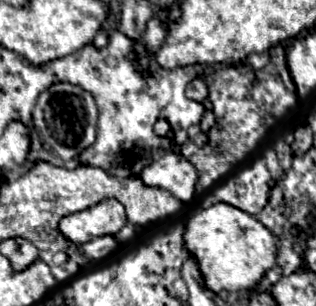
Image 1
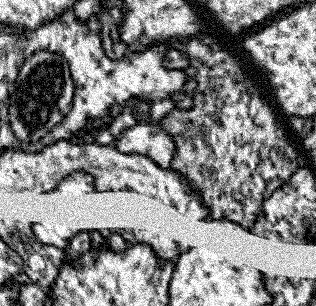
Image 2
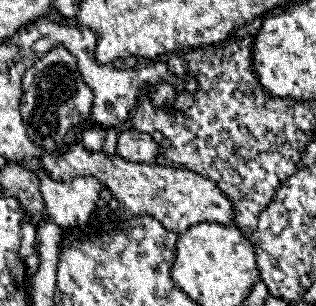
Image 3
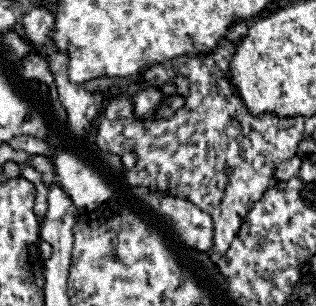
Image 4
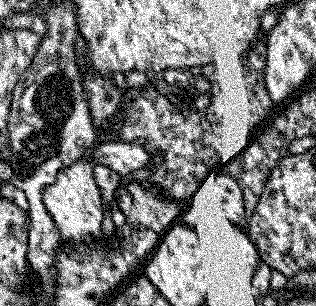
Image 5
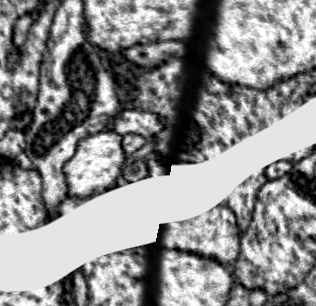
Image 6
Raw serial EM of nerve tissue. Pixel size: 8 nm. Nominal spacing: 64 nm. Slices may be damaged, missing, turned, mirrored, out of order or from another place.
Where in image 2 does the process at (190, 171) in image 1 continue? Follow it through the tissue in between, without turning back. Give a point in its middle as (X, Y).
(142, 139)

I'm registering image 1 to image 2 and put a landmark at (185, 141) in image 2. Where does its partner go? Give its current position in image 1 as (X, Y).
(200, 166)

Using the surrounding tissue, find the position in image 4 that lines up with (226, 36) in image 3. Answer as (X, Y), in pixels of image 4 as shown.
(212, 45)

